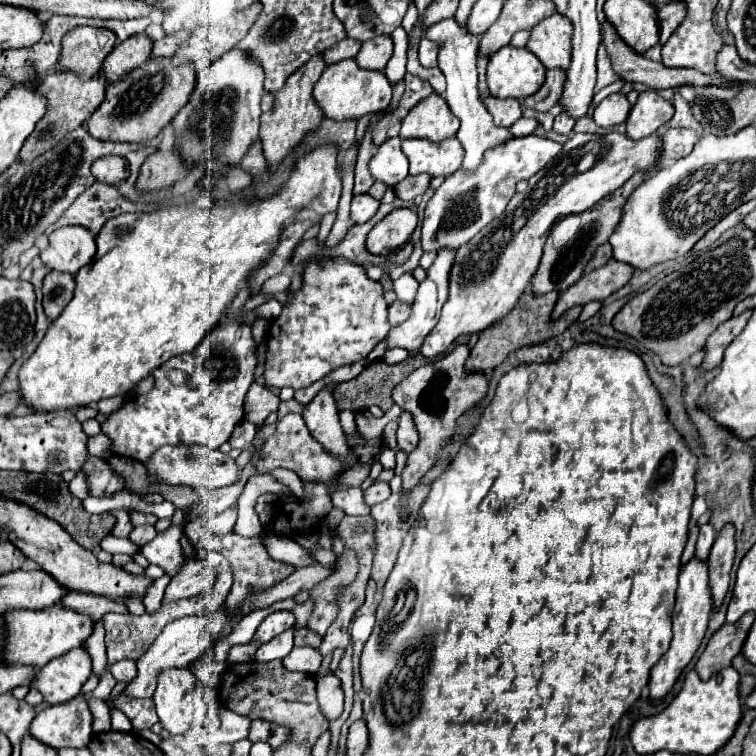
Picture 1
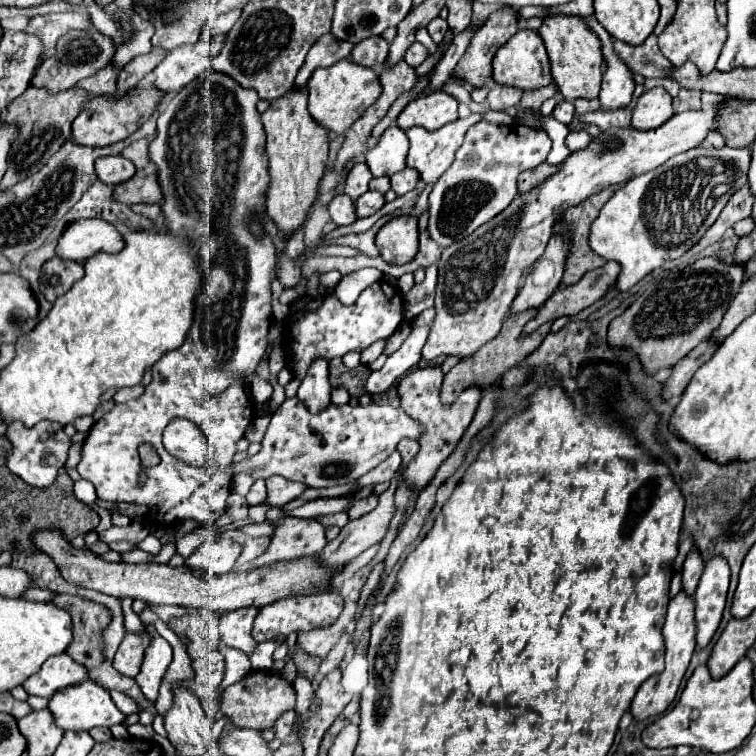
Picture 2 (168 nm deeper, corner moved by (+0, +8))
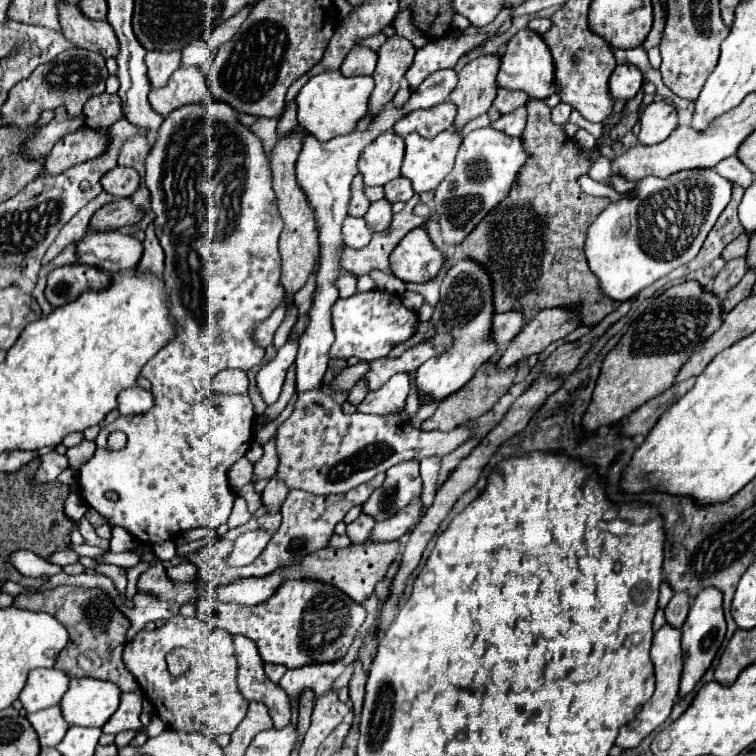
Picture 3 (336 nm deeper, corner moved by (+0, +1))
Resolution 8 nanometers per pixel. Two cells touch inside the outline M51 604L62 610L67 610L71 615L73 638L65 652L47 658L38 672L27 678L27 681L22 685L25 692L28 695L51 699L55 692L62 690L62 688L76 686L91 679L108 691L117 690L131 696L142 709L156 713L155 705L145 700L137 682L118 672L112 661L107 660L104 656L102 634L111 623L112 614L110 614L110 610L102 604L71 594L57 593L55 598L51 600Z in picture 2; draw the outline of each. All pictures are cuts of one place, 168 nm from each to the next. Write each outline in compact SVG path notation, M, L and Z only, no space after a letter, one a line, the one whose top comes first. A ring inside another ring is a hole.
M57 593L55 598L51 600L51 604L54 604L54 606L62 610L67 610L71 615L73 638L69 646L67 646L65 653L71 656L75 662L87 668L89 679L93 680L96 684L100 684L100 686L103 686L103 688L108 691L117 690L118 692L127 694L127 696L131 696L133 700L139 703L142 709L156 713L155 705L145 700L137 682L118 672L118 670L114 668L112 661L107 660L104 656L102 634L111 623L112 614L110 614L110 610L102 604L71 594Z
M63 652L47 658L22 686L28 695L51 699L62 688L76 686L88 679L87 668Z

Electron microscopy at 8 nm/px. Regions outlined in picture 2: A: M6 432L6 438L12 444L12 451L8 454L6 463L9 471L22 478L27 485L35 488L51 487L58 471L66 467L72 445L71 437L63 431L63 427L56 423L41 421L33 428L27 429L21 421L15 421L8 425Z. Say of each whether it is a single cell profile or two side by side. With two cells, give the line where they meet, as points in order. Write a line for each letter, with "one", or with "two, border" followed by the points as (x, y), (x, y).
A: one

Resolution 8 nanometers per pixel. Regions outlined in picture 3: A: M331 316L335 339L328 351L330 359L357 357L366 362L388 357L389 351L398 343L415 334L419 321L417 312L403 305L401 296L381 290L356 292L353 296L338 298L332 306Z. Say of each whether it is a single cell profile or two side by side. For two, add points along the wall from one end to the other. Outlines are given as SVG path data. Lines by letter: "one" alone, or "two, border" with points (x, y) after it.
A: one

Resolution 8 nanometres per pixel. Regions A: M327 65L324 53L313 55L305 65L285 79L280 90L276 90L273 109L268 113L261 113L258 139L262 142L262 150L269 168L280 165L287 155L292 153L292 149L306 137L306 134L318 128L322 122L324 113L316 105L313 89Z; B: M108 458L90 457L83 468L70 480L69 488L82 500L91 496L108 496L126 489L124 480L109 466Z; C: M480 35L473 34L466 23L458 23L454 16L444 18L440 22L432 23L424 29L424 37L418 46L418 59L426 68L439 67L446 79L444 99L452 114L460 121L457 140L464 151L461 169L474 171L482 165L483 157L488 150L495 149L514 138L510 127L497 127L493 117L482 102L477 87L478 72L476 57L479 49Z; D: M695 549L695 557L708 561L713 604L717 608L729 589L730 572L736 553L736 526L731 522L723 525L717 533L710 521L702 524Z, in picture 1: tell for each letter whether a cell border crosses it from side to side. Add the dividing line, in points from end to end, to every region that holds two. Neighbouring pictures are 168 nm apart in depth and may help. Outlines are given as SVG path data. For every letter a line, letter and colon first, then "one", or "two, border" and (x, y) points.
A: one
B: two, border (80, 471), (83, 471), (88, 477), (88, 491), (90, 494)
C: two, border (423, 37), (426, 37), (435, 45), (438, 66)
D: two, border (718, 533), (709, 550), (708, 560)

